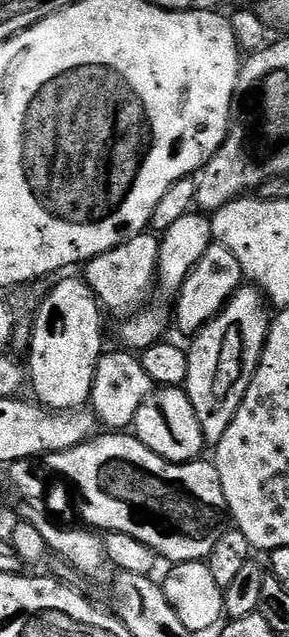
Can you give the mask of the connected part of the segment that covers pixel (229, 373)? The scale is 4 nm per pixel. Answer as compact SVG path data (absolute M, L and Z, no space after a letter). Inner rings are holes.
M243 284L226 301L226 307L193 335L191 342L194 343L188 346L188 376L184 389L192 400L207 447L217 447L244 400L244 392L270 332L272 318L269 313L266 315L266 310L268 303L262 291Z

